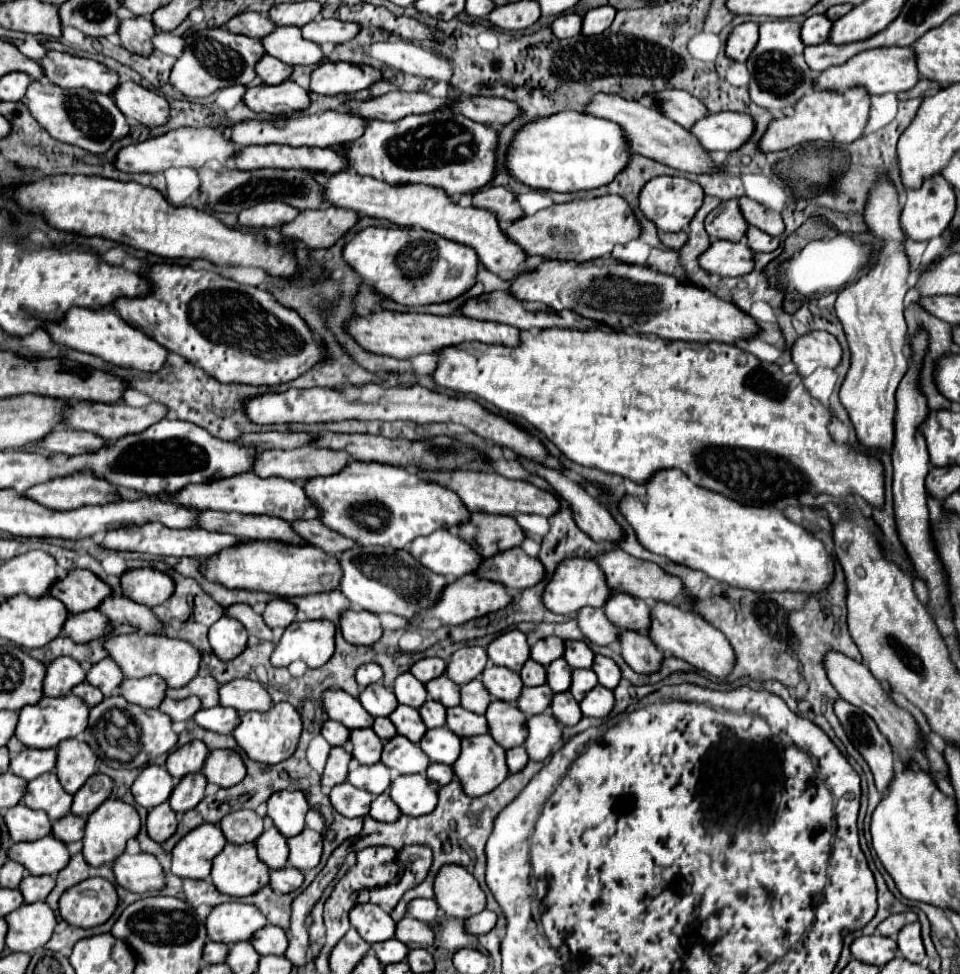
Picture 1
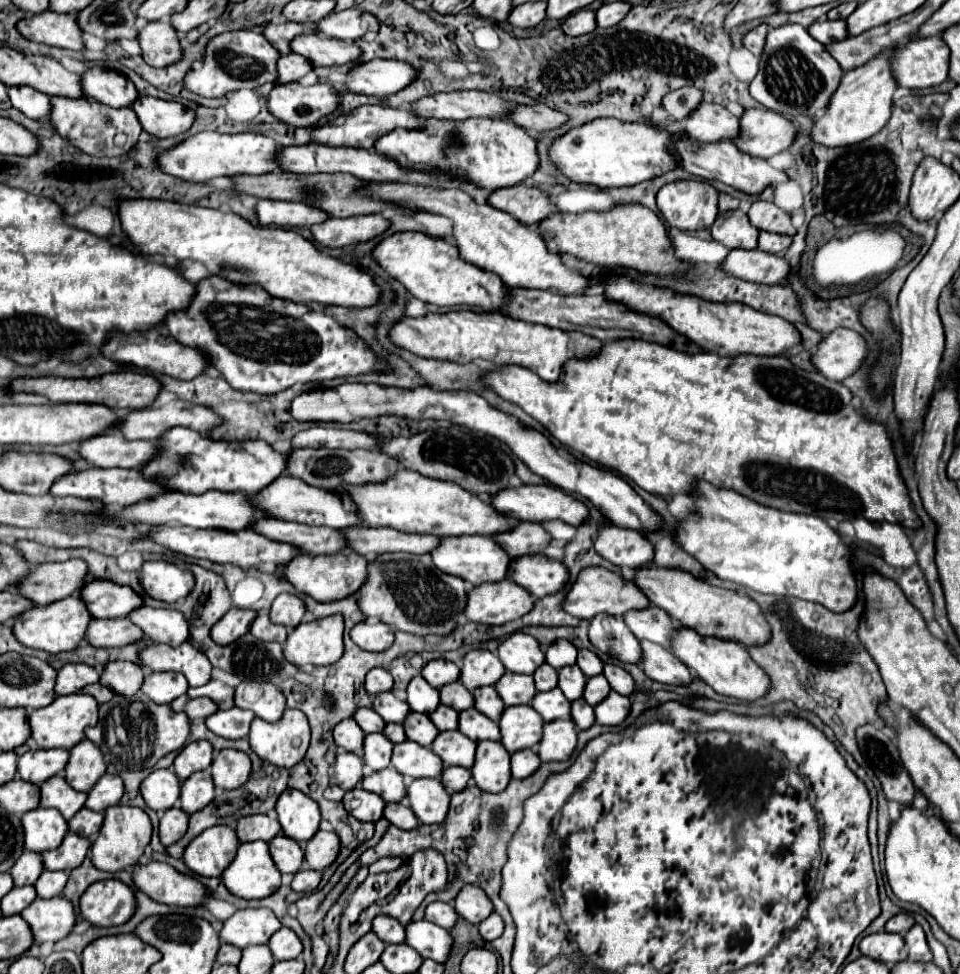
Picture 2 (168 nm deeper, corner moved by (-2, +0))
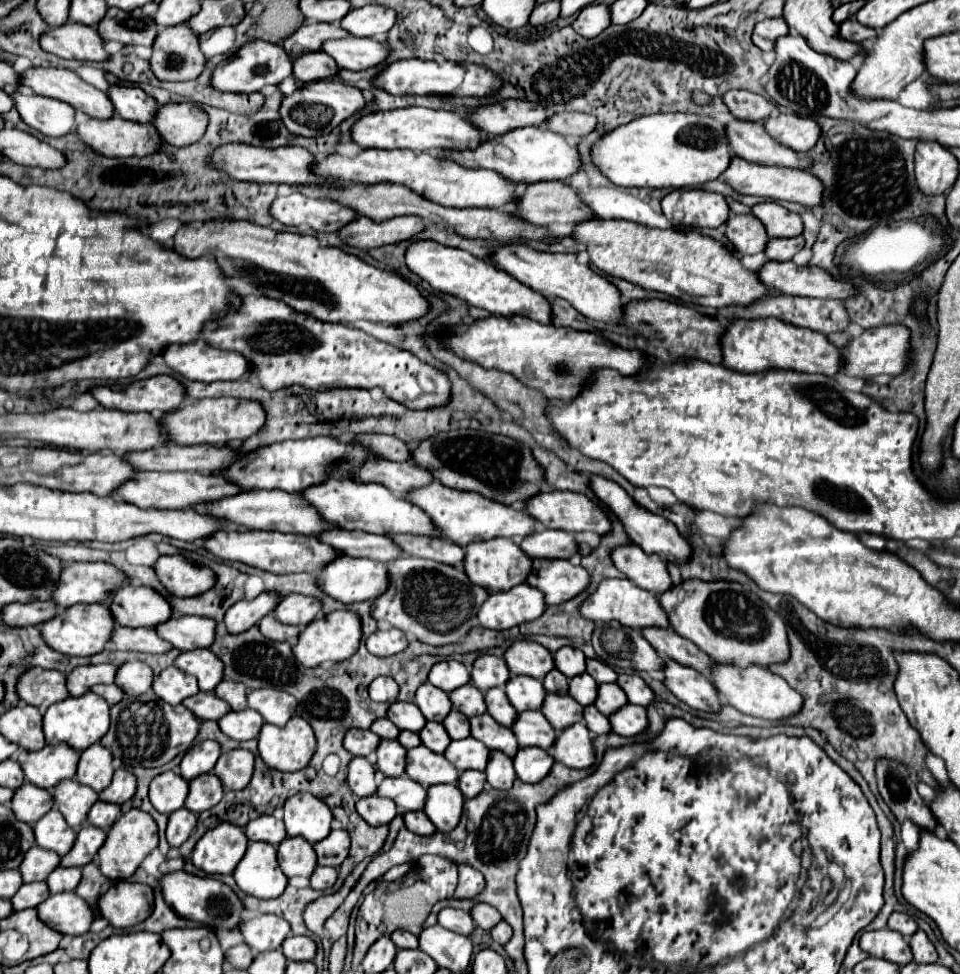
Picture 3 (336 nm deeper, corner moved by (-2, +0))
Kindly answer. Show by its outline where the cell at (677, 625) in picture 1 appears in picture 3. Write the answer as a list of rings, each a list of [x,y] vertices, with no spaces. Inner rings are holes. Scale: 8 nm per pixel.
[[[713,664],[713,684],[717,686],[719,694],[727,698],[727,704],[741,710],[743,714],[757,716],[763,720],[783,720],[795,716],[803,708],[803,696],[795,692],[781,676],[761,670],[757,666],[749,666],[745,670],[737,666],[719,666]]]

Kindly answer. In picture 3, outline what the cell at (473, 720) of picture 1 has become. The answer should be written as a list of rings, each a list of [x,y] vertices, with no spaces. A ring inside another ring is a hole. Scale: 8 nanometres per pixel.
[[[481,714],[481,716],[471,718],[471,736],[481,740],[487,748],[507,754],[509,758],[515,758],[515,754],[519,750],[519,744],[517,744],[513,730],[507,726],[501,726],[489,714]]]

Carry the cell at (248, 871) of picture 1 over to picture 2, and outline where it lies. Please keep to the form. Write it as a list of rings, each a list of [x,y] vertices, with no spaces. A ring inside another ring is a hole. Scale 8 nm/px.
[[[267,842],[239,844],[231,864],[223,870],[223,884],[239,898],[265,898],[281,886],[281,872],[273,864]]]

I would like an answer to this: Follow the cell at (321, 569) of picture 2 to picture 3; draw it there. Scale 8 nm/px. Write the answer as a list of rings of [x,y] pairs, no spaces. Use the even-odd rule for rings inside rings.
[[[339,556],[319,572],[319,588],[343,604],[375,600],[389,588],[387,568],[369,558]]]

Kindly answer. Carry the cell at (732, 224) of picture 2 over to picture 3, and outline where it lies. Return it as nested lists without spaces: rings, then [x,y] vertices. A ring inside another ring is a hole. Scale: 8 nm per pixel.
[[[731,214],[727,220],[727,238],[741,254],[759,254],[769,242],[765,226],[753,214]]]

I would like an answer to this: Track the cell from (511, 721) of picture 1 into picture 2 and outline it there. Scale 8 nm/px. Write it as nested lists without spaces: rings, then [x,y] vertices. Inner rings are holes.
[[[507,706],[499,718],[501,744],[513,754],[521,748],[533,748],[541,740],[541,716],[529,706]]]

